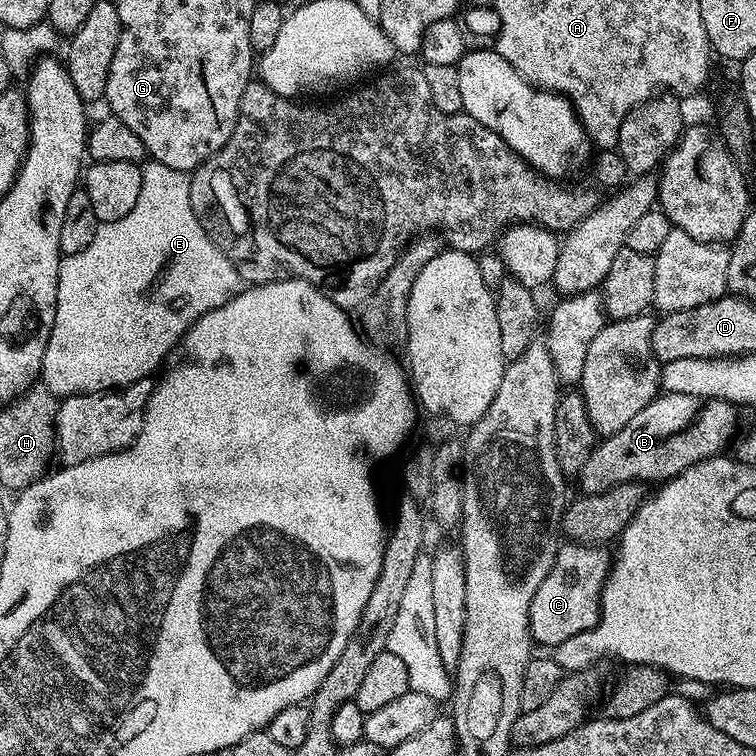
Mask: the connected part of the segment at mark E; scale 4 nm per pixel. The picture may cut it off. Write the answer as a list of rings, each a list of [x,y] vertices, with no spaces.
[[[149,159],[142,167],[142,191],[138,193],[138,202],[134,202],[134,210],[130,210],[130,214],[126,214],[126,218],[118,218],[118,222],[106,222],[105,224],[97,223],[96,233],[94,234],[94,242],[90,242],[90,246],[86,246],[86,250],[78,250],[78,254],[70,254],[64,256],[60,261],[60,273],[58,274],[58,294],[56,295],[56,313],[54,314],[54,326],[50,330],[50,338],[46,346],[46,354],[44,355],[44,367],[42,369],[42,382],[49,390],[58,398],[66,396],[81,396],[82,394],[90,394],[91,392],[111,392],[113,390],[123,390],[127,384],[133,384],[139,380],[149,379],[153,374],[152,371],[156,367],[163,365],[168,357],[172,355],[172,349],[179,344],[181,338],[190,330],[190,326],[194,322],[198,322],[198,318],[202,318],[202,314],[206,314],[210,310],[214,310],[218,306],[222,306],[228,300],[232,300],[242,290],[242,281],[238,270],[232,263],[227,260],[221,252],[220,247],[209,238],[204,227],[198,222],[198,218],[194,214],[194,206],[190,202],[190,176],[187,172],[179,172],[178,170],[170,170],[170,166],[162,166],[162,162]]]

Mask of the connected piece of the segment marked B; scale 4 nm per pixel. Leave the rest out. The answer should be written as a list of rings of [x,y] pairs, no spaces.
[[[664,392],[658,394],[634,418],[630,418],[627,426],[622,426],[618,434],[603,437],[593,447],[592,452],[584,459],[584,465],[578,477],[580,492],[585,496],[602,494],[622,483],[636,481],[649,482],[648,480],[673,480],[682,470],[694,466],[698,462],[708,460],[711,456],[719,456],[724,448],[733,443],[736,432],[737,409],[727,400],[705,400],[702,396],[690,396],[677,392]]]

